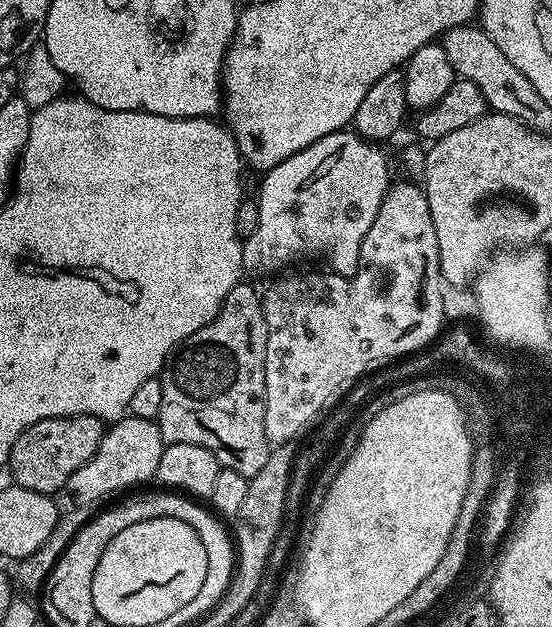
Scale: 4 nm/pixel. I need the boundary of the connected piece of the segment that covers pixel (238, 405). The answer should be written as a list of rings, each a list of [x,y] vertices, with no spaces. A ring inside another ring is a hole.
[[[240,280],[225,296],[215,319],[179,343],[161,371],[161,412],[157,421],[164,443],[201,444],[201,448],[209,448],[217,456],[222,469],[241,472],[248,480],[261,472],[273,449],[265,436],[266,347],[267,325],[260,291],[255,291],[247,280]]]

